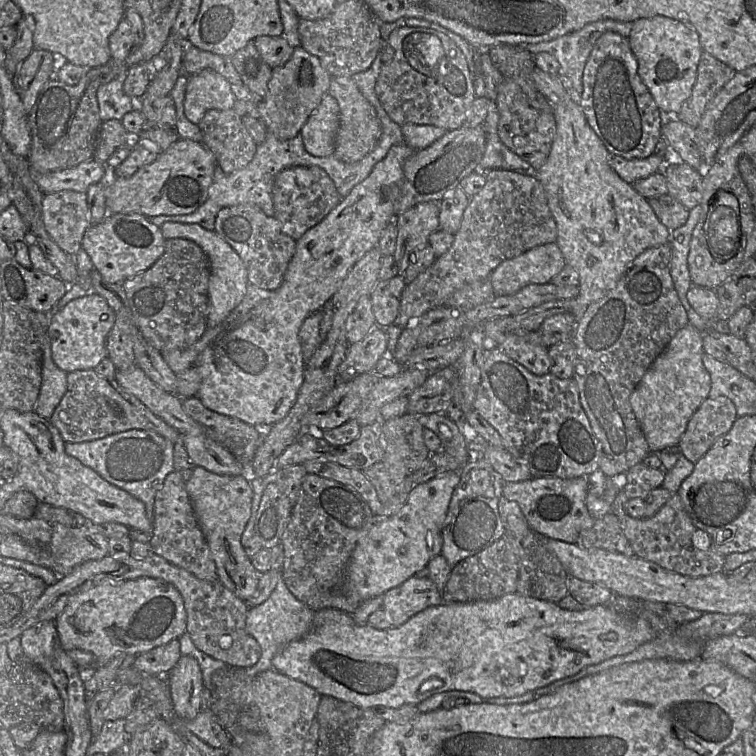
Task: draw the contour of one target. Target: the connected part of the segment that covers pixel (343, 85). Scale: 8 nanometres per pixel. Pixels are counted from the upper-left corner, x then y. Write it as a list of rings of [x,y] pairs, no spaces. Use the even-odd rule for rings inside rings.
[[[352,76],[332,77],[328,94],[337,101],[339,106],[339,128],[333,157],[349,164],[360,161],[375,148],[382,134],[381,122],[376,110],[360,92]]]

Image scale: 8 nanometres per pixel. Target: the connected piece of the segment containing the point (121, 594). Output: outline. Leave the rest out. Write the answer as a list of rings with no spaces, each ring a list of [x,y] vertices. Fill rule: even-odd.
[[[150,577],[126,581],[105,579],[89,590],[73,596],[64,611],[56,618],[55,624],[59,643],[65,651],[80,649],[91,652],[97,665],[100,666],[118,655],[139,655],[172,640],[178,640],[186,633],[186,611],[180,592],[162,579]]]

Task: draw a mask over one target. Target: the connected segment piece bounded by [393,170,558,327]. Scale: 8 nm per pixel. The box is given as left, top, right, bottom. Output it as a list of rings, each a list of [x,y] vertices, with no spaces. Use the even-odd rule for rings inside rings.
[[[491,170],[485,174],[486,183],[471,197],[449,250],[407,283],[393,324],[399,327],[409,325],[430,310],[446,306],[457,290],[488,278],[503,261],[536,246],[556,242],[557,225],[543,185],[535,175],[509,170]]]

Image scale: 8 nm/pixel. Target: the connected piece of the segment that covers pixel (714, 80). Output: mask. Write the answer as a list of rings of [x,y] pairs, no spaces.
[[[702,51],[696,82],[691,95],[677,114],[678,119],[697,128],[708,104],[735,73],[733,68]]]

